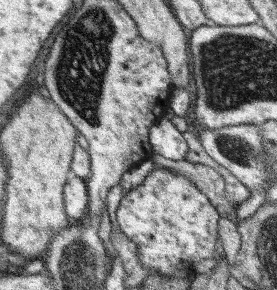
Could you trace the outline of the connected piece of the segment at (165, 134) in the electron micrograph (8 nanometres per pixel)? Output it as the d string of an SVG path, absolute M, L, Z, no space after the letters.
M169 117L153 123L147 129L147 141L153 151L165 159L179 161L186 159L187 144L183 134L169 122Z

